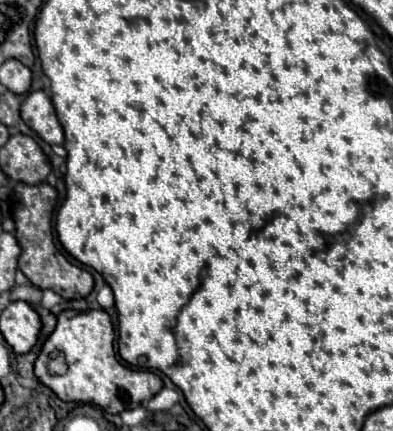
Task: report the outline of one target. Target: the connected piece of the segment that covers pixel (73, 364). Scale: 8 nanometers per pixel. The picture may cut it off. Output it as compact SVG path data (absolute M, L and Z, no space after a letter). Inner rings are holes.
M64 310L58 314L54 332L48 336L34 364L34 374L64 402L88 402L104 408L108 414L120 414L122 410L146 406L148 400L160 392L160 376L148 370L132 370L118 362L114 352L114 328L110 316L100 310L74 312ZM52 352L62 352L68 362L68 372L62 376L50 376L46 362Z

